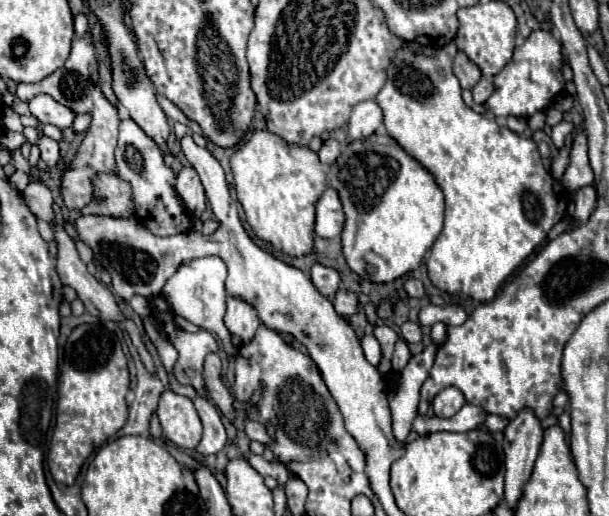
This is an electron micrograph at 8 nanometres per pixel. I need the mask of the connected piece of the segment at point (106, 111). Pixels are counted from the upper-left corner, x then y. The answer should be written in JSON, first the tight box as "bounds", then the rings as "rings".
{"bounds":[17,32,111,118],"rings":[[[85,32],[85,36],[75,38],[73,40],[73,48],[71,48],[71,56],[65,62],[63,68],[59,68],[57,72],[53,72],[51,76],[47,76],[45,80],[37,82],[37,84],[19,84],[17,86],[17,98],[21,102],[29,102],[31,98],[35,98],[37,94],[49,94],[51,98],[55,98],[59,104],[69,106],[73,112],[81,114],[81,112],[91,112],[93,118],[107,118],[111,114],[111,104],[105,100],[101,88],[99,88],[99,74],[97,74],[97,56],[95,56],[95,46],[93,46],[93,38],[91,32]]]}

